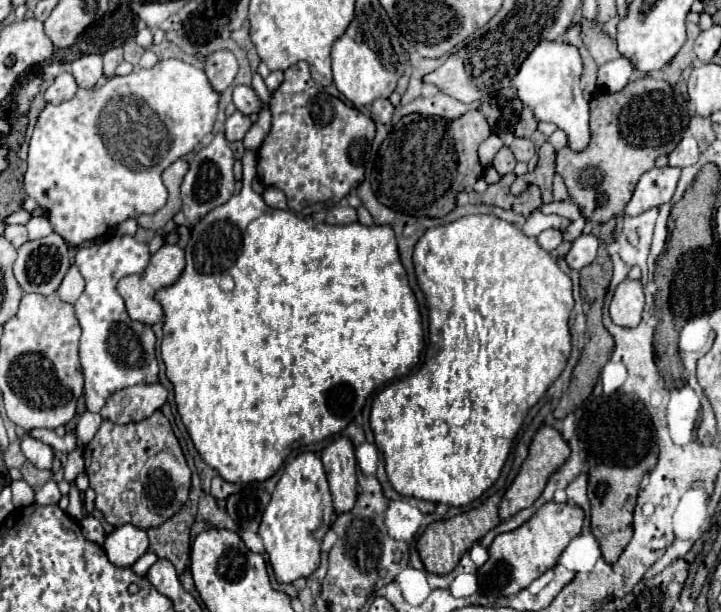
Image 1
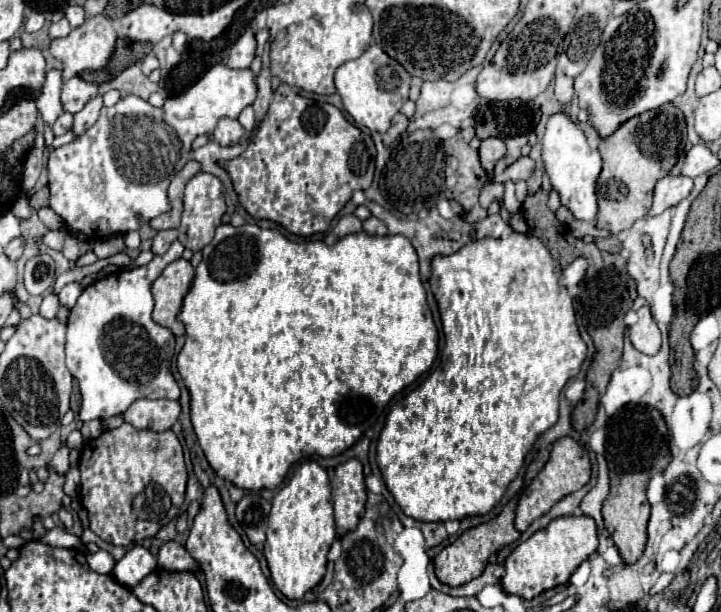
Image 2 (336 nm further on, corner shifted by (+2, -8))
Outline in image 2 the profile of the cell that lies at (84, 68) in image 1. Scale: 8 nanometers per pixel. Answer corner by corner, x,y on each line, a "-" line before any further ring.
72,77
62,87
64,111
78,113
86,105
86,101
90,97
94,97
94,95
98,95
98,85
96,83
88,83
88,81
80,79
80,77

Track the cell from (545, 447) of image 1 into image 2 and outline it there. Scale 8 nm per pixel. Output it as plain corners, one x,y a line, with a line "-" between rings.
562,437
552,445
550,451
550,459
548,463
542,467
542,471
532,479
532,483
522,491
518,507
516,507
516,529
518,531
526,531
526,527
542,517
544,513
550,511
550,507
560,501
564,495
570,495
574,491
578,491
582,485
586,485
590,479
590,457
586,453
586,449
574,441
572,437

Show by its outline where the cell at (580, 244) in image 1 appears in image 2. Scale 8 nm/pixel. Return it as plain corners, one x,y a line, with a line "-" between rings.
578,257
574,259
564,271
562,271
562,277
560,277
560,283
564,287
574,287
582,281
584,273
586,273
586,267
588,267
588,261
584,257

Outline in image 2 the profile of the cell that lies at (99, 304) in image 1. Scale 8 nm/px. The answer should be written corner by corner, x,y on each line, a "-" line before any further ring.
174,241
164,255
156,255
148,265
122,269
106,275
104,279
88,285
78,297
76,305
68,315
68,333
66,333
66,365
76,377
82,393
80,419
108,419
124,413
136,399
178,399
180,389
170,373
170,359
174,355
174,335
170,329
160,327
152,321
150,313
154,299
150,293
150,283
162,273
162,269
174,259
182,257
182,243

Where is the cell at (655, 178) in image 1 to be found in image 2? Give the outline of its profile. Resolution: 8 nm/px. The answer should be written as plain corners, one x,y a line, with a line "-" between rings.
666,175
666,177
662,177
656,183
652,207
650,207
650,211
648,211
646,217
660,215
662,211
678,205
682,199
688,197
690,189
692,189
692,179
690,177
684,177
684,175
678,175
678,177

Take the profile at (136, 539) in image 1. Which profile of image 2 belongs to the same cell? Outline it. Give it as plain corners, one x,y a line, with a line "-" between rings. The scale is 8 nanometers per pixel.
136,545
130,551
126,551
126,555
120,561
116,561
112,577
126,587
134,587
154,569
156,569
156,557
142,545

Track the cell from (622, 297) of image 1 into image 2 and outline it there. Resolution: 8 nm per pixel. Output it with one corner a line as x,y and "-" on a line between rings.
648,305
638,309
638,321
628,329
628,333
630,333
632,345
638,351
642,351
646,355
654,355
660,349
660,341
662,341
660,339
660,329
654,323

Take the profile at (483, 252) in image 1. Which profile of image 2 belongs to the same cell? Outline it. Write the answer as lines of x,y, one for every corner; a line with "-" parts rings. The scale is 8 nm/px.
510,233
504,239
502,237
500,239
484,237
484,239
464,245
462,249
458,249
452,255
436,255
432,259
430,289
438,301
438,309
440,309
440,317
442,317
442,331
444,331
444,349
440,353
440,365
422,381
422,385
418,385
402,401
392,405
392,409
388,411
384,429
380,433
378,451
376,451
376,461
382,471
384,483
386,483
388,491
394,495
400,509
408,517
412,517
416,521
450,521
450,519
464,519
464,517
488,513
502,499
510,481
518,475
518,471
524,463
524,457
530,451
530,447
534,445
536,437
542,435
546,429
550,429
556,423
560,391
566,385
566,381
580,371
580,365
586,357
586,343
582,341
582,337
578,333
572,299
570,299
566,287
562,287
558,283
560,273
562,273
562,269
560,269
558,261
554,261
552,255
548,253
548,249
544,247
544,243
530,233
526,233
526,235

